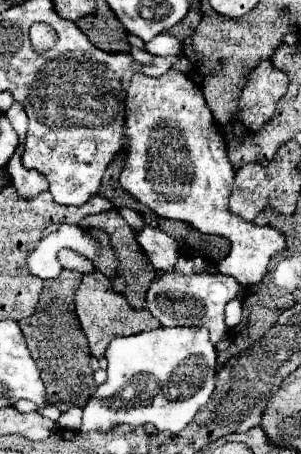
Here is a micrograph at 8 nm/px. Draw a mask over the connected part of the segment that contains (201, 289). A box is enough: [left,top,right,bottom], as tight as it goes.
[147,270,243,344]

